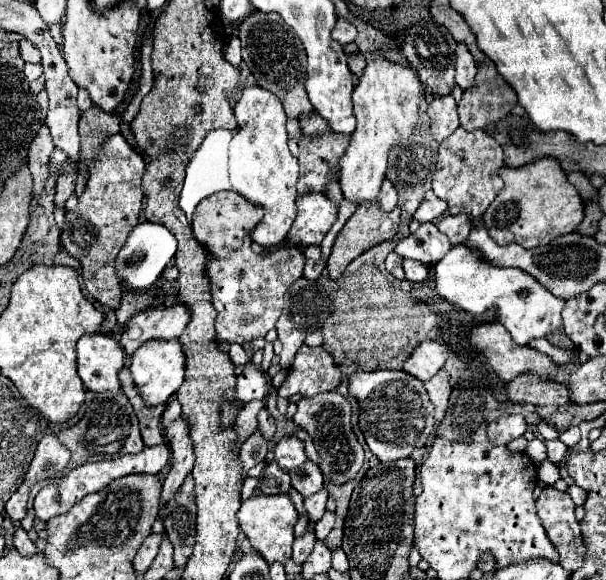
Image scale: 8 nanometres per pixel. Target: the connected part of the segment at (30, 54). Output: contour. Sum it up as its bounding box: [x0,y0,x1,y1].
[21,41,41,63]

